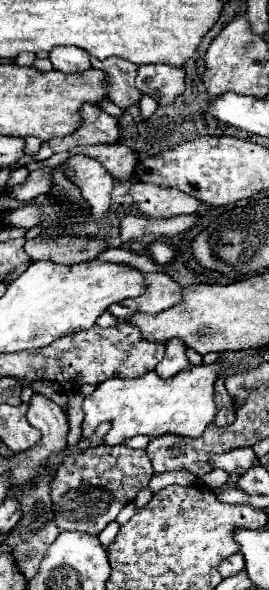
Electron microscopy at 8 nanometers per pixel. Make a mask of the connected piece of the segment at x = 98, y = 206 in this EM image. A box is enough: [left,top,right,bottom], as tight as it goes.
[64,155,112,225]

